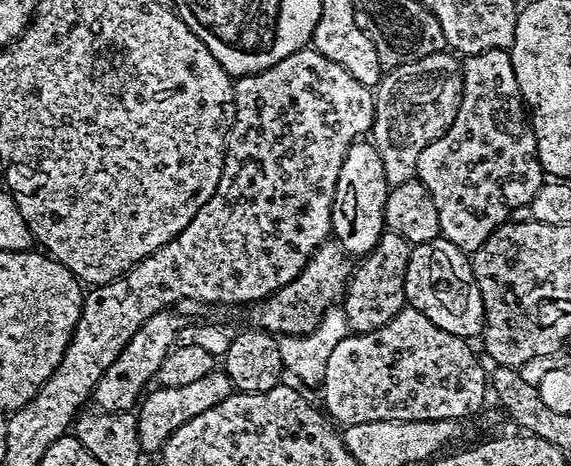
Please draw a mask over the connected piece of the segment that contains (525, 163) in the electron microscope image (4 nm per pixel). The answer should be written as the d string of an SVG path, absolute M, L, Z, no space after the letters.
M510 50L481 52L462 60L463 96L455 120L447 132L437 137L421 153L416 176L429 189L433 205L437 205L439 234L464 253L473 253L502 224L512 218L518 207L526 208L537 189L545 181L545 172L539 164L535 135L531 132L529 112L519 92L513 73Z

